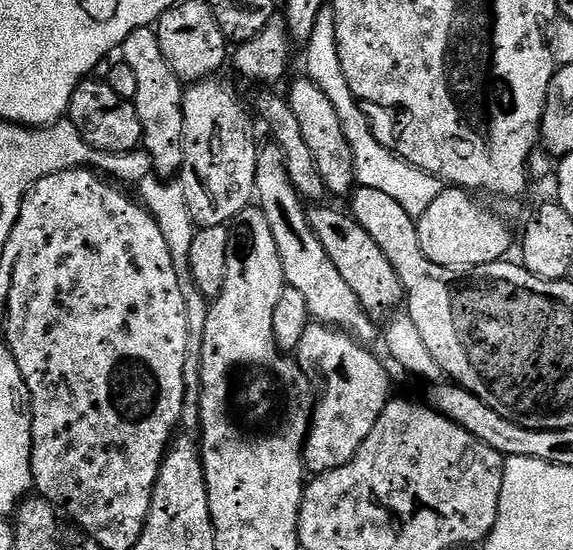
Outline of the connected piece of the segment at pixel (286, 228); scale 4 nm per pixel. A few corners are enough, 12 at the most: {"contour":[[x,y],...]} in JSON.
{"contour":[[261,145],[255,197],[285,283],[309,315],[360,344],[377,341],[334,268],[283,151]]}

